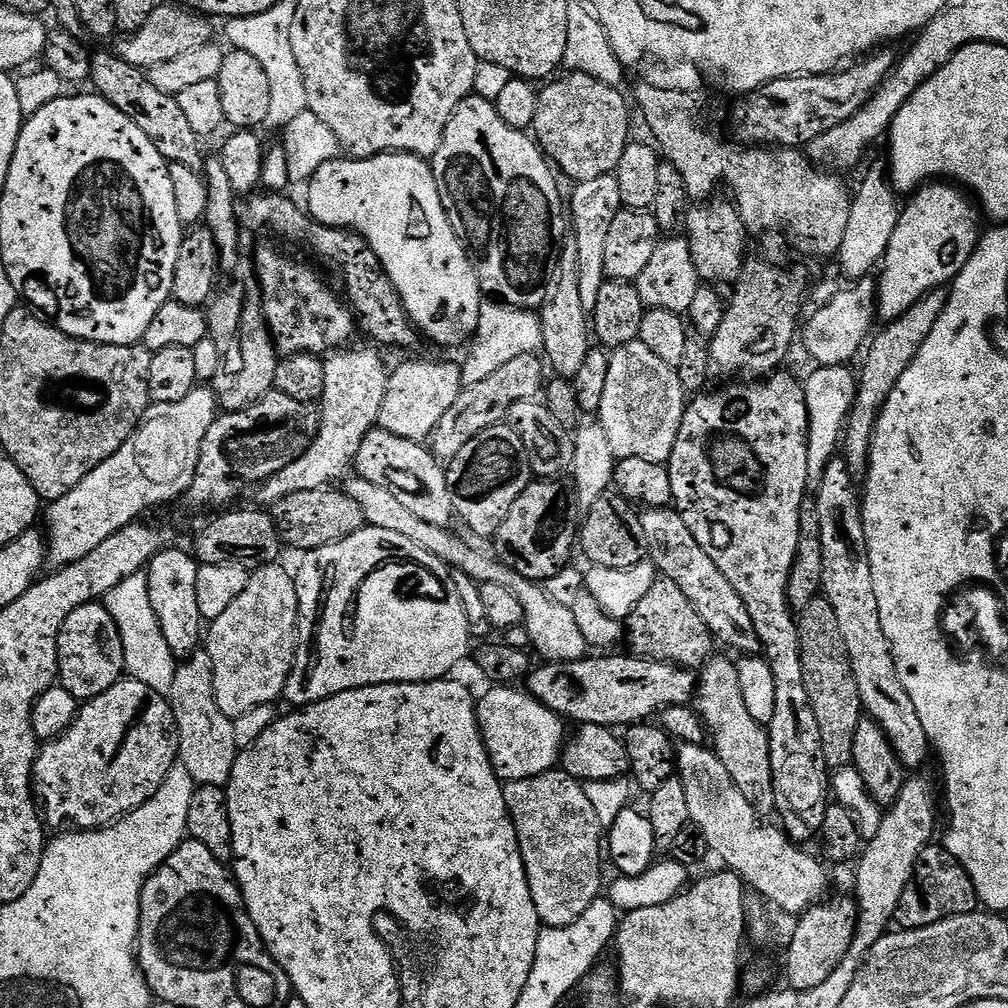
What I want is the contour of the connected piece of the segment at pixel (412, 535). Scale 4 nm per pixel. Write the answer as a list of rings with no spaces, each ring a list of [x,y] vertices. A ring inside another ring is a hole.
[[[355,474],[349,475],[343,481],[342,491],[350,498],[354,498],[354,502],[358,502],[365,521],[371,527],[394,530],[394,534],[402,534],[402,538],[410,538],[410,542],[422,546],[422,550],[437,556],[449,569],[462,570],[479,585],[498,582],[498,586],[506,586],[506,590],[510,590],[510,594],[514,594],[514,598],[520,603],[524,615],[522,627],[528,635],[531,651],[533,653],[536,651],[538,655],[544,656],[540,658],[548,662],[559,662],[582,660],[589,655],[590,646],[586,642],[586,638],[582,638],[582,630],[578,630],[578,622],[574,622],[571,607],[567,603],[555,604],[540,589],[543,587],[537,581],[527,580],[524,576],[507,568],[505,564],[501,564],[489,553],[488,557],[486,553],[471,548],[466,541],[459,540],[452,530],[430,526],[430,522],[422,522],[422,518],[417,518],[412,511],[406,510],[406,506],[402,506],[402,502],[398,502],[398,498],[394,498],[394,494],[390,494],[390,490],[384,489],[383,486],[374,486],[374,482],[366,482],[366,478]]]

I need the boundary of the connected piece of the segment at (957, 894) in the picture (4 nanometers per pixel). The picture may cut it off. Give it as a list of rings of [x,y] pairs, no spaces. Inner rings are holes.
[[[940,846],[924,848],[916,859],[912,881],[902,890],[902,898],[896,903],[895,919],[904,930],[930,926],[951,916],[975,912],[978,908],[977,887],[956,859]]]

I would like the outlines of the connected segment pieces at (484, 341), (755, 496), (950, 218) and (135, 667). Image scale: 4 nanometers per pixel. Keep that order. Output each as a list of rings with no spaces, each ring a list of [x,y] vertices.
[[[499,302],[481,303],[476,332],[466,348],[468,357],[460,364],[460,379],[465,385],[482,382],[482,378],[490,378],[498,366],[506,366],[506,362],[518,358],[518,354],[536,354],[543,346],[540,317],[535,311],[511,308]]]
[[[777,370],[770,376],[757,379],[755,382],[732,382],[729,388],[720,388],[717,392],[705,391],[703,394],[696,394],[687,401],[684,413],[682,414],[682,426],[678,426],[678,438],[674,442],[674,450],[670,454],[667,462],[667,470],[670,476],[670,490],[672,491],[672,501],[677,512],[680,513],[682,522],[686,522],[690,534],[694,534],[694,539],[702,550],[706,550],[706,555],[722,570],[726,582],[734,586],[738,592],[738,598],[742,598],[746,606],[750,620],[754,625],[755,634],[758,635],[762,647],[764,658],[771,666],[771,677],[774,678],[774,706],[771,712],[771,721],[766,726],[768,729],[768,745],[770,746],[770,766],[772,802],[775,802],[777,810],[784,822],[783,831],[789,839],[797,843],[805,843],[804,840],[814,836],[820,830],[822,822],[825,820],[825,810],[827,808],[826,799],[824,800],[824,790],[826,794],[826,778],[822,776],[823,765],[820,761],[820,735],[818,734],[817,723],[814,719],[813,708],[810,706],[809,695],[806,694],[805,679],[802,678],[802,662],[800,643],[798,642],[797,626],[795,615],[788,604],[788,578],[792,573],[792,567],[796,561],[796,551],[800,541],[800,507],[806,498],[804,486],[808,482],[808,407],[804,398],[804,385],[798,379],[795,380],[790,373],[785,370]]]
[[[929,182],[911,193],[909,200],[912,201],[901,207],[898,226],[894,226],[894,235],[886,246],[886,254],[878,272],[876,315],[884,322],[896,320],[910,306],[914,306],[914,302],[918,302],[935,288],[951,285],[952,279],[962,270],[982,235],[980,224],[976,221],[978,212],[973,201],[951,182]]]
[[[143,571],[126,578],[106,597],[108,613],[118,626],[118,634],[122,638],[124,651],[124,671],[131,679],[150,686],[150,690],[166,694],[174,680],[177,661],[172,655],[170,646],[166,646],[166,638],[162,638],[162,626],[158,626],[158,614],[154,614],[154,606],[150,606],[150,590],[148,578]]]

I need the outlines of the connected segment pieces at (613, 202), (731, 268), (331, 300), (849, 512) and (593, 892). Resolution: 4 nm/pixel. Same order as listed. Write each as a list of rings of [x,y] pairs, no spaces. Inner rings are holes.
[[[615,175],[603,176],[602,178],[590,178],[589,180],[579,181],[575,185],[576,188],[572,192],[572,200],[570,196],[570,228],[574,233],[574,239],[578,246],[578,290],[582,294],[582,306],[584,311],[591,314],[595,310],[595,302],[598,299],[598,292],[602,289],[606,277],[604,275],[604,262],[606,258],[606,234],[610,234],[610,222],[614,222],[614,218],[622,210],[620,202],[620,191],[618,190],[618,182]]]
[[[709,199],[707,202],[697,203],[689,207],[684,215],[683,235],[690,246],[690,258],[694,262],[694,270],[700,275],[701,281],[708,286],[720,284],[735,285],[740,278],[740,269],[746,259],[744,239],[746,233],[744,223],[736,212],[736,205],[731,199]]]
[[[260,248],[256,252],[256,283],[260,286],[260,303],[264,309],[264,320],[268,323],[268,331],[272,333],[272,342],[277,353],[295,354],[310,352],[328,354],[340,350],[349,343],[352,335],[357,335],[358,320],[351,308],[343,299],[340,300],[328,289],[328,284],[312,268],[291,260],[284,252],[276,248]]]
[[[843,459],[829,460],[824,473],[818,478],[820,484],[814,493],[816,509],[818,510],[818,534],[820,535],[820,557],[822,558],[822,578],[820,586],[823,599],[830,602],[834,610],[834,618],[838,618],[838,634],[842,634],[842,642],[846,646],[846,654],[850,662],[850,670],[854,674],[856,690],[860,695],[860,707],[877,726],[884,732],[901,765],[908,770],[916,770],[920,763],[930,756],[930,745],[926,730],[922,730],[922,722],[914,710],[914,702],[910,702],[910,694],[902,686],[898,678],[896,663],[892,657],[892,647],[884,636],[882,622],[878,614],[878,602],[874,598],[874,582],[870,574],[868,547],[864,537],[864,513],[858,494],[852,490],[854,477],[848,473]]]
[[[553,770],[525,780],[510,780],[504,784],[508,817],[514,822],[516,844],[522,854],[530,898],[538,910],[541,925],[550,928],[570,926],[601,895],[600,852],[602,856],[602,829],[590,798],[586,798],[584,784],[570,778],[563,770]]]

